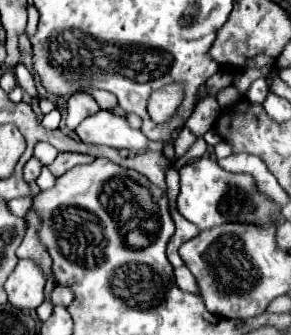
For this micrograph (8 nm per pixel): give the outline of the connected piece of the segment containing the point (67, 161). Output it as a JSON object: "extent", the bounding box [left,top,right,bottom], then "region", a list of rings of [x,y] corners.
{"extent":[48,153,96,177],"region":[[[58,153],[58,157],[48,165],[48,169],[52,171],[54,177],[64,175],[68,169],[76,167],[76,165],[84,165],[84,163],[92,163],[96,157],[92,155],[78,155],[78,153]]]}

